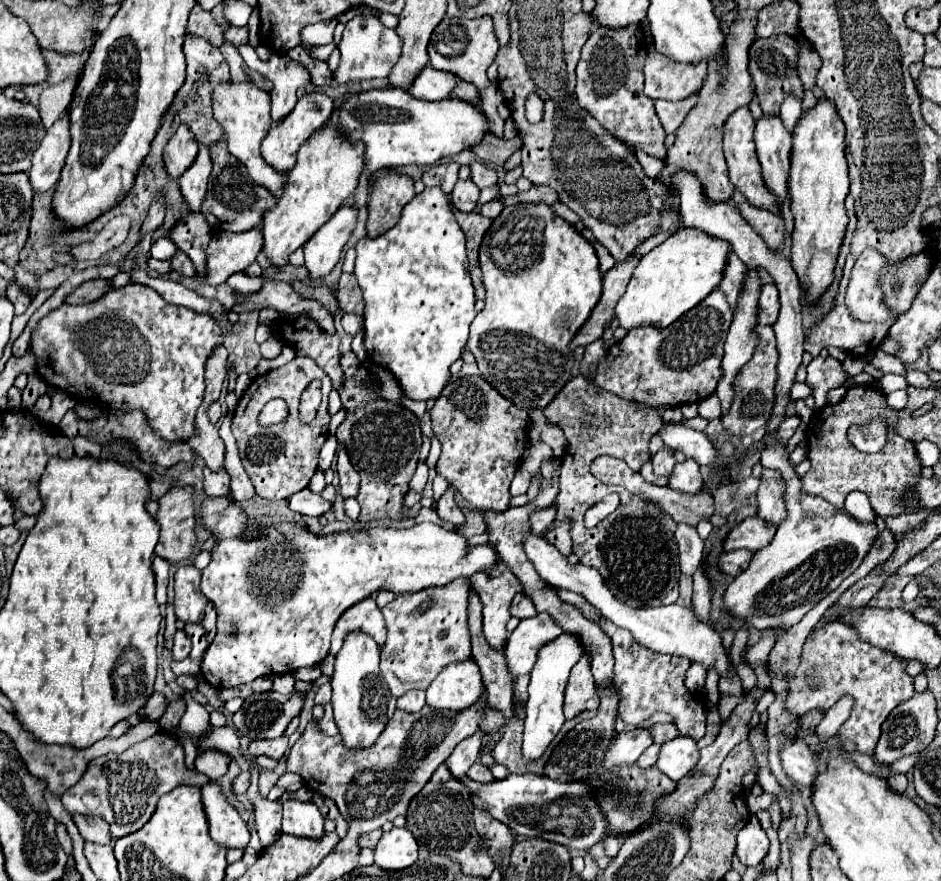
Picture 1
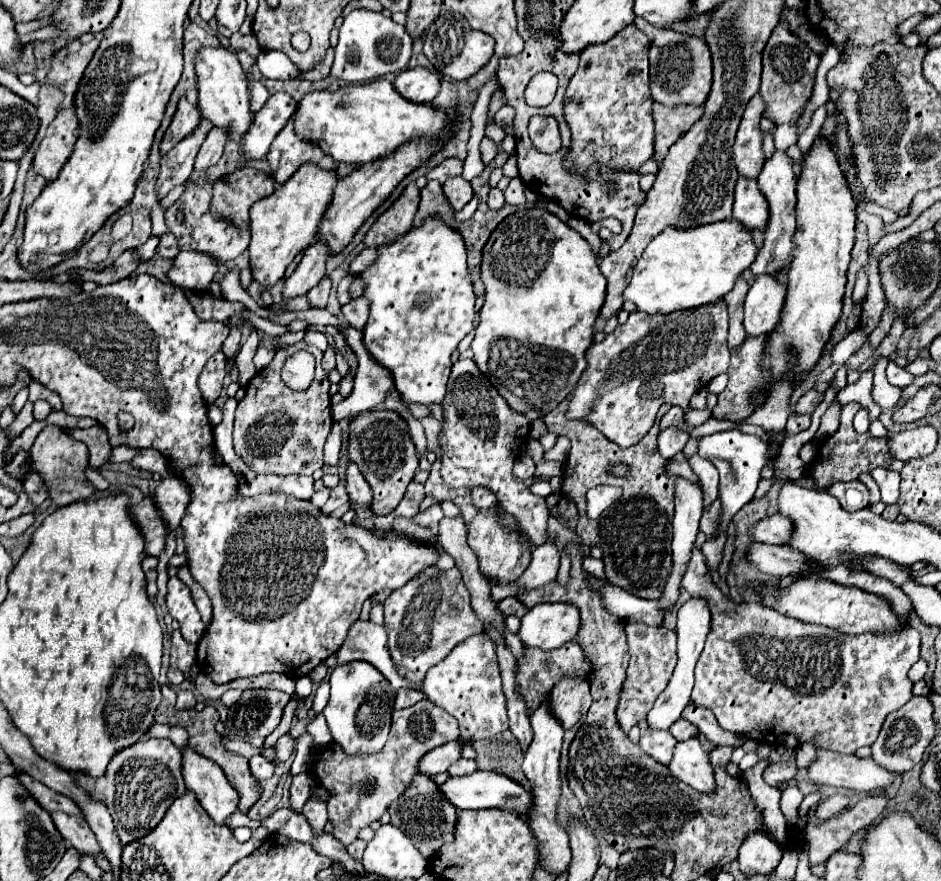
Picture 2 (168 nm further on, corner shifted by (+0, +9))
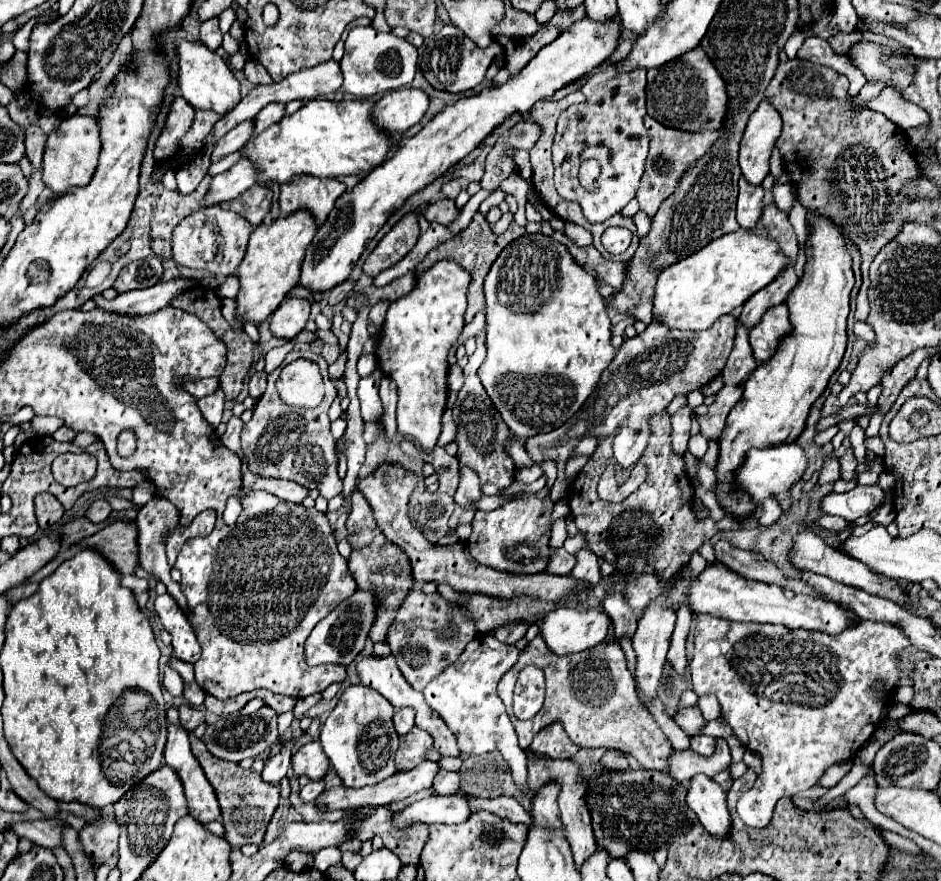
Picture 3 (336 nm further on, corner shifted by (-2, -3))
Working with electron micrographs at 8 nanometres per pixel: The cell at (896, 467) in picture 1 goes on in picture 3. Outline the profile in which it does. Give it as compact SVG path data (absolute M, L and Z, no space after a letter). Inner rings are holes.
M850 448L850 450L846 452L846 456L842 458L840 466L842 466L842 478L844 478L844 480L850 480L850 478L856 476L856 466L858 466L858 462L856 462L856 458L854 458L854 454L852 454L852 448Z

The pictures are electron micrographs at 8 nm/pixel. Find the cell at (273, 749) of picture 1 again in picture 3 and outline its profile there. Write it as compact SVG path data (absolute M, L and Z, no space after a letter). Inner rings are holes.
M308 742L304 744L294 756L292 756L292 768L296 776L308 776L310 780L322 780L328 770L330 770L330 762L322 752L322 746L316 742Z

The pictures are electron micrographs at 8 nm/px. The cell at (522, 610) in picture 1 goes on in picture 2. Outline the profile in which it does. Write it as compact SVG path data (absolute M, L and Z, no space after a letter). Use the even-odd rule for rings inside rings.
M510 596L510 598L504 598L502 602L498 602L500 604L500 610L508 616L508 614L514 614L514 616L518 616L518 618L522 618L526 612L528 612L528 608L524 608L524 604L520 604L520 600L516 600L516 596Z

